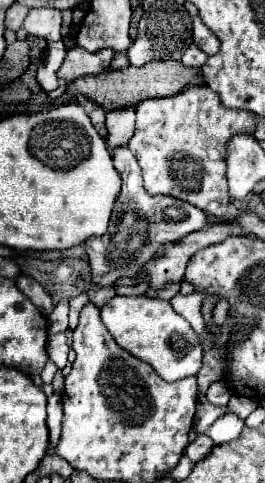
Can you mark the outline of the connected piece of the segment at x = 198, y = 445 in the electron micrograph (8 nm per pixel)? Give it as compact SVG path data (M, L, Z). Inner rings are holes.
M197 435L197 437L187 445L185 455L187 455L193 463L197 463L199 459L203 459L203 457L211 451L213 445L215 445L215 443L213 443L207 435Z

